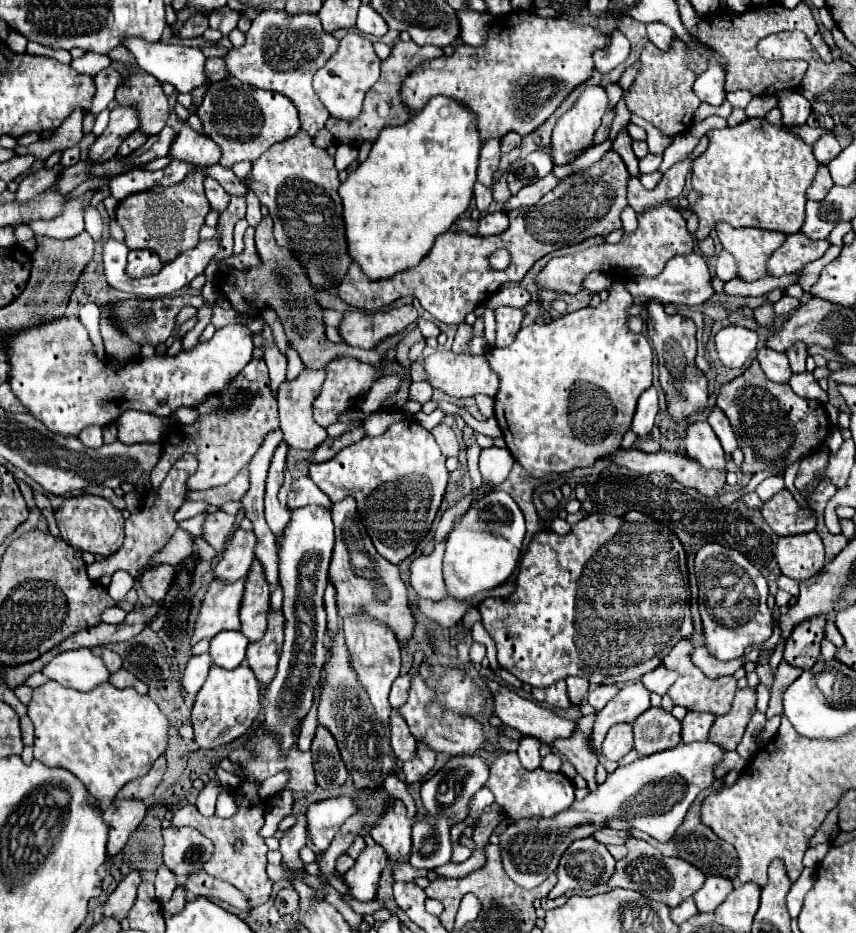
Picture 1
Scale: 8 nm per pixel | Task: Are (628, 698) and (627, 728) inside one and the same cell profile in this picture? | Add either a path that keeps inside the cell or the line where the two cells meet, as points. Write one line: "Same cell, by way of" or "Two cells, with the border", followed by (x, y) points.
Two cells, with the border (618, 762), (610, 762), (602, 754), (603, 741), (612, 726), (616, 726), (619, 723), (633, 724)

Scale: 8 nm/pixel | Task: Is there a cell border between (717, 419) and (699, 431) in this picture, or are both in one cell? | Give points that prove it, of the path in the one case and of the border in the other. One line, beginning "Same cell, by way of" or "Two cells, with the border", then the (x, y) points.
Two cells, with the border (707, 421), (713, 428), (713, 431), (715, 431), (715, 435), (719, 438), (724, 452), (728, 456)

